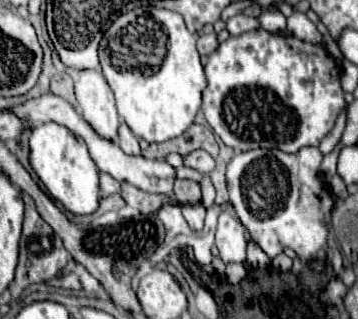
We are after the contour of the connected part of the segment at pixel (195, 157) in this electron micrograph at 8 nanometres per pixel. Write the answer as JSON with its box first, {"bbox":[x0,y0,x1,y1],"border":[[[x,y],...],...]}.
{"bbox":[184,150,214,174],"border":[[[196,150],[184,158],[184,164],[198,170],[200,174],[210,174],[214,170],[214,158],[206,150]]]}

